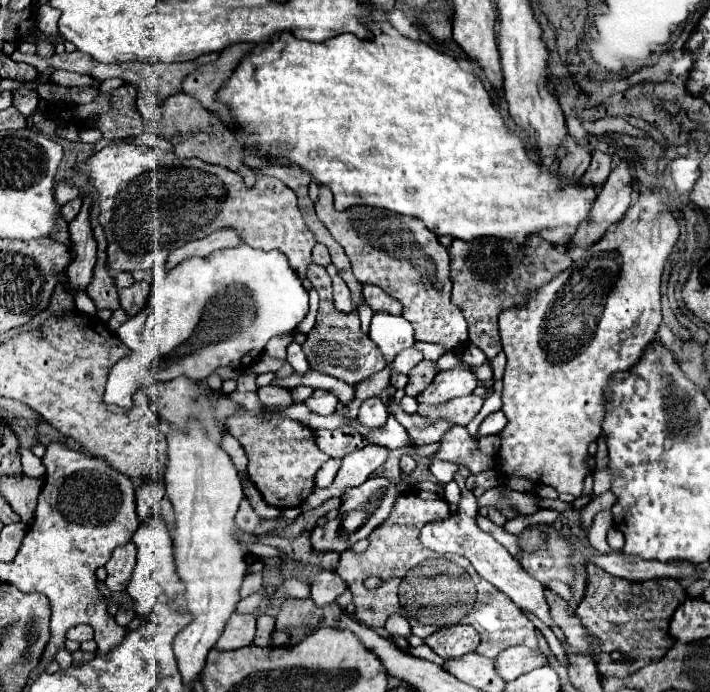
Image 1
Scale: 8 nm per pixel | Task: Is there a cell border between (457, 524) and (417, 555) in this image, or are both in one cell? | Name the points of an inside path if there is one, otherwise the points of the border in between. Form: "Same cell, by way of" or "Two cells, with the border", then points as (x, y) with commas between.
Two cells, with the border (451, 515), (440, 520), (430, 521), (426, 526), (423, 526), (419, 534), (419, 540), (426, 549), (432, 550), (434, 553), (461, 555), (471, 564)

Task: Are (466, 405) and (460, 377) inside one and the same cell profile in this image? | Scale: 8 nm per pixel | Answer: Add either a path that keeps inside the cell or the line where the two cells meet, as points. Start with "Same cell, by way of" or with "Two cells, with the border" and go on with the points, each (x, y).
Two cells, with the border (418, 405), (444, 405), (445, 402), (449, 402), (449, 400), (453, 400), (453, 398), (460, 398), (461, 396), (468, 396), (469, 394), (473, 393)

